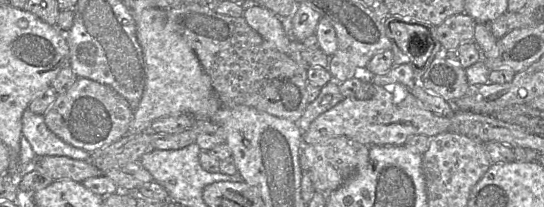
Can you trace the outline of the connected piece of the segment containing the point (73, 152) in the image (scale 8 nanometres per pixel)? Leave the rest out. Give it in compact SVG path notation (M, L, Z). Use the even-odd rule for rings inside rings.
M28 108L22 115L22 135L27 138L37 157L65 156L83 161L90 158L87 151L67 144L57 137L45 124L44 115L35 114Z

